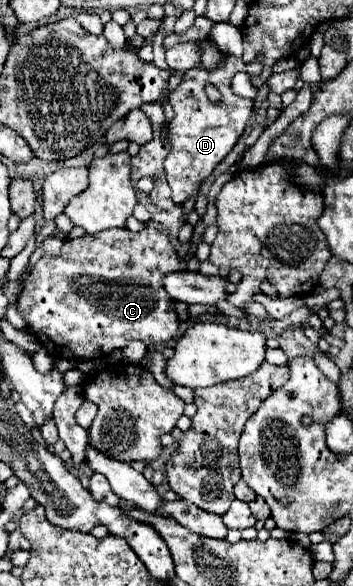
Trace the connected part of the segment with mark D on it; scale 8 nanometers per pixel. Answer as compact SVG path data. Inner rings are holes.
M231 54L221 56L221 66L215 70L205 68L191 68L185 72L183 82L177 90L171 92L169 102L175 110L175 118L169 124L169 142L171 150L165 158L165 174L167 182L173 190L173 202L183 204L193 192L199 190L201 182L215 170L215 166L229 154L229 150L235 146L235 142L241 138L247 118L253 110L253 100L239 98L231 92L231 76L239 70L243 72L261 72L263 64L260 58L251 63L243 64L241 58L235 58ZM215 84L221 92L219 102L209 102L205 94L205 86Z

